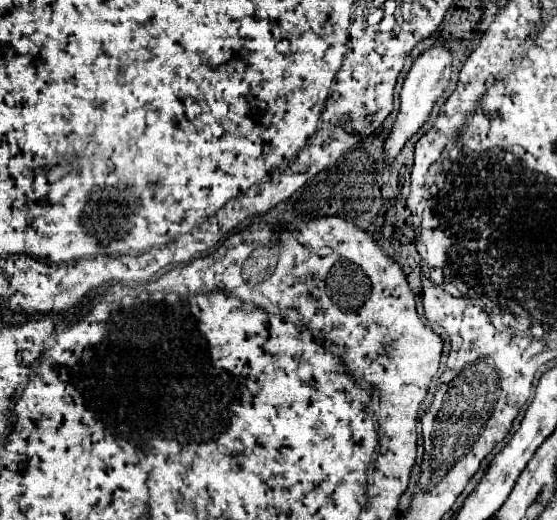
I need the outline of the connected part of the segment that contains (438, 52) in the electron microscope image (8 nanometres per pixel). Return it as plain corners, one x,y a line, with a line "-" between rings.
441,45
431,47
413,63
409,75
405,77
403,89
401,89
401,109
399,109
399,113
393,121
391,133
385,141
385,149
383,149
383,157
381,157
383,165
391,165
391,161
401,153
401,149
407,145
407,141
429,121
435,101
441,97
441,93
449,85
449,77
451,77
451,53

